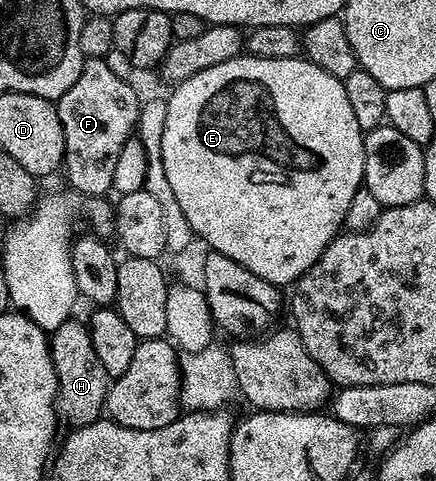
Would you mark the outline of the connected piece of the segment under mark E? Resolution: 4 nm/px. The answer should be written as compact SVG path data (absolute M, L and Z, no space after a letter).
M242 55L227 59L227 63L215 63L215 67L207 67L207 71L191 75L191 79L178 81L174 89L177 90L167 97L162 161L167 182L171 183L176 202L186 215L194 234L200 239L202 237L212 252L227 255L227 259L235 259L235 263L247 267L247 271L259 275L259 279L267 279L278 287L292 286L317 262L319 255L323 255L334 237L342 232L347 207L351 207L351 198L355 196L355 191L362 189L365 180L365 139L363 130L351 112L351 102L347 99L344 80L335 75L327 75L323 67L311 63L304 56L263 59Z

